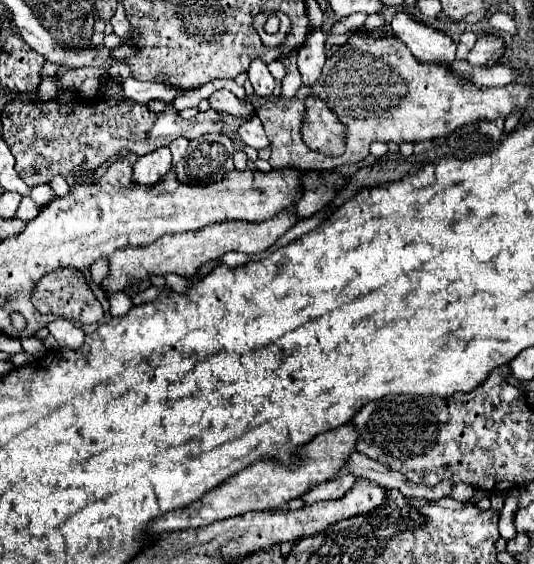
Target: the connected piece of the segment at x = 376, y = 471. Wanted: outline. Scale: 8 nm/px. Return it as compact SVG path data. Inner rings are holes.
M351 452L351 456L347 458L347 468L357 478L367 478L383 488L397 488L403 496L409 496L409 498L439 500L443 496L451 496L451 488L453 488L453 482L449 482L449 480L439 482L435 486L415 486L415 484L407 482L407 478L403 478L403 474L389 470L387 466L381 466L379 462L373 462L371 458L367 458L359 452Z

